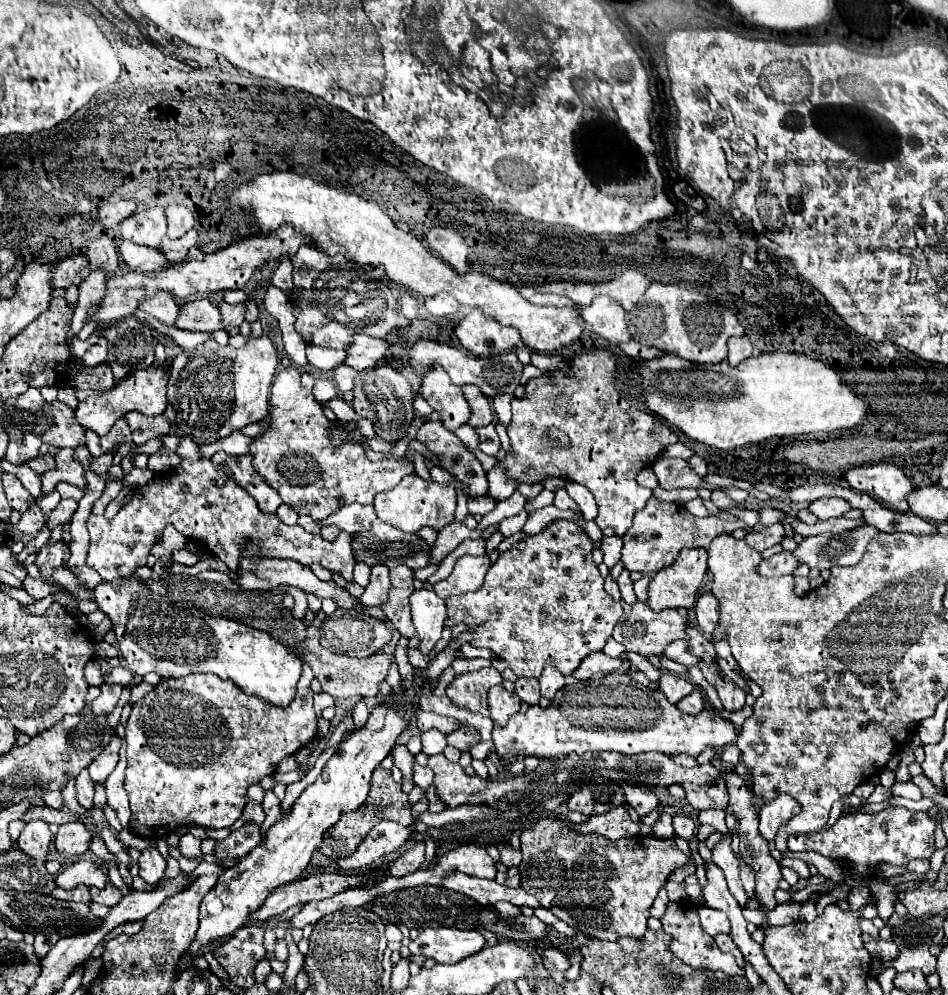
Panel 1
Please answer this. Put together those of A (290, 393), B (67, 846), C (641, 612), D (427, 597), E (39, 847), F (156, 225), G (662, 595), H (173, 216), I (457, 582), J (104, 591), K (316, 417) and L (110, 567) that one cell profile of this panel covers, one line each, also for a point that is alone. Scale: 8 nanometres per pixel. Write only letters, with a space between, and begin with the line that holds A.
A K
B
C
D
E
F
G
H
I
J
L

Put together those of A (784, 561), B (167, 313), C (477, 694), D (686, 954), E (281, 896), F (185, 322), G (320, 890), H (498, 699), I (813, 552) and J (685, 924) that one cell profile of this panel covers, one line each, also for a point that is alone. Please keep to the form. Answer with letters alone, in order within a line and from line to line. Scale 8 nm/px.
A
B
C
D J
E G
F
H
I

